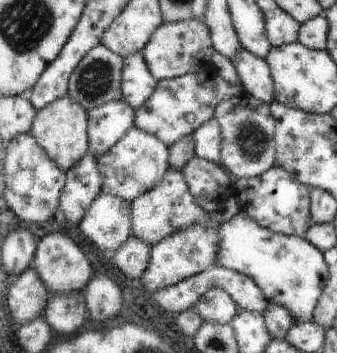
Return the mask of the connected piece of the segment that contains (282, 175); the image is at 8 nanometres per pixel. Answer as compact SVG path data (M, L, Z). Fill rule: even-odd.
M276 165L253 178L234 178L232 187L240 210L249 215L259 226L276 233L305 239L305 233L312 224L309 188L297 182L289 171Z

